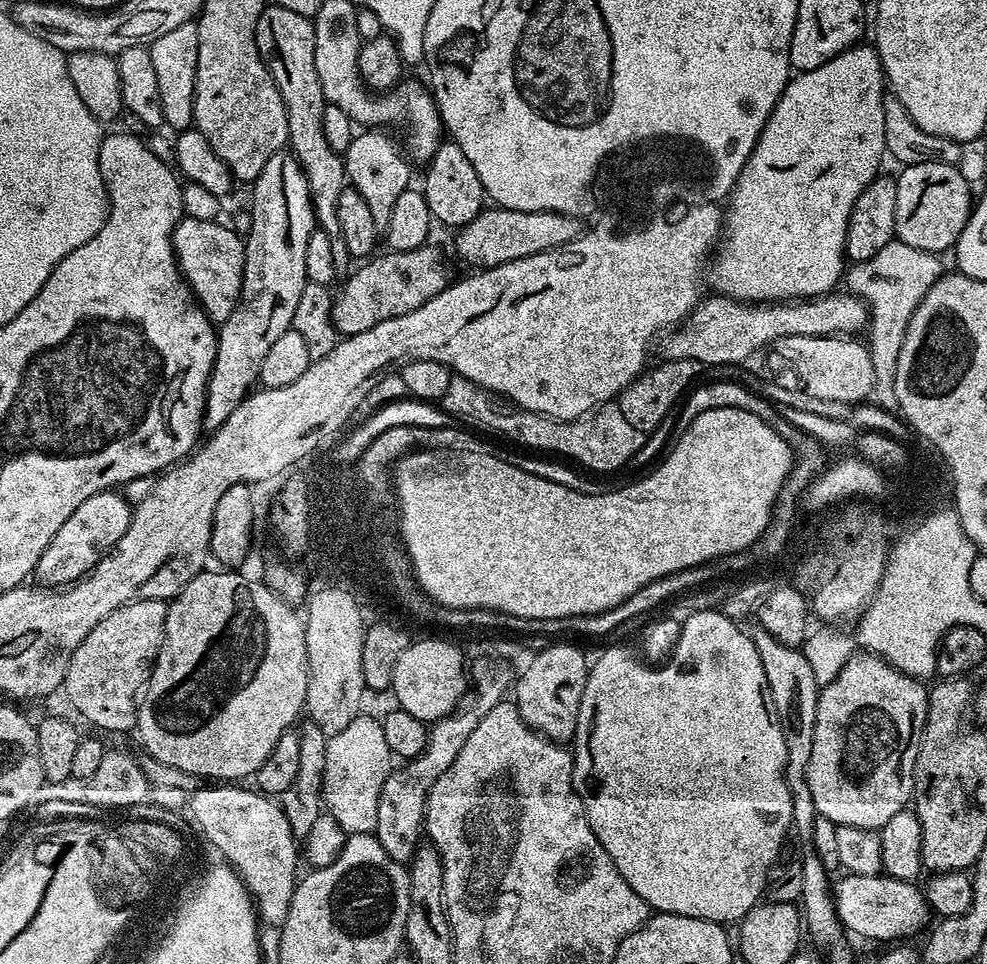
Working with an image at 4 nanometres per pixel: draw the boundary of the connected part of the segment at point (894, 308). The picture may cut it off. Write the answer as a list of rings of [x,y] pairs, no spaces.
[[[894,238],[874,254],[873,258],[855,261],[847,269],[844,278],[845,285],[848,284],[847,289],[862,300],[869,310],[868,351],[875,374],[870,400],[885,410],[894,412],[899,409],[896,380],[902,340],[918,302],[929,292],[930,286],[944,274],[940,260],[941,257],[933,252],[918,250]]]

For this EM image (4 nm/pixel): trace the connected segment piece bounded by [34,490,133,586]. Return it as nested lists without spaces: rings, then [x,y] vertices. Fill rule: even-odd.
[[[116,490],[86,498],[86,502],[82,502],[66,522],[62,522],[62,530],[54,534],[46,550],[42,550],[42,558],[38,558],[36,563],[35,583],[40,586],[67,586],[87,576],[88,571],[120,541],[122,534],[126,534],[132,521],[132,510],[133,505],[127,504]]]

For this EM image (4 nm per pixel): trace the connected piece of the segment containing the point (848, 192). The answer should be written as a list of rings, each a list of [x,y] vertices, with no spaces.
[[[857,46],[840,52],[834,58],[822,62],[809,72],[800,72],[793,75],[788,85],[782,90],[742,174],[738,174],[738,182],[726,200],[726,215],[722,220],[722,247],[710,260],[710,284],[716,287],[719,295],[730,299],[747,301],[754,305],[764,305],[773,302],[808,301],[815,297],[829,295],[841,283],[846,272],[846,230],[850,222],[850,214],[854,210],[854,202],[858,202],[858,194],[870,186],[870,182],[881,175],[880,163],[886,160],[886,114],[884,113],[884,98],[886,95],[886,77],[880,55],[875,47]]]

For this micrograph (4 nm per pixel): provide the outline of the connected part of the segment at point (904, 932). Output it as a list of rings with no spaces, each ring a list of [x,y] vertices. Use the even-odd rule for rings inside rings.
[[[844,874],[841,877],[841,880],[837,884],[835,881],[834,884],[834,903],[845,933],[852,935],[853,932],[854,935],[861,936],[864,940],[904,942],[912,938],[908,936],[916,936],[920,931],[923,933],[929,927],[928,903],[923,891],[913,881],[899,880],[883,874],[879,876]]]

